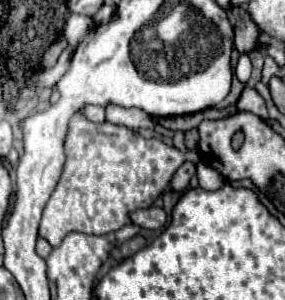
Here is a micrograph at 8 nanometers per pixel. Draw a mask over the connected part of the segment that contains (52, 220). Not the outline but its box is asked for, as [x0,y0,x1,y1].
[39,113,199,247]

